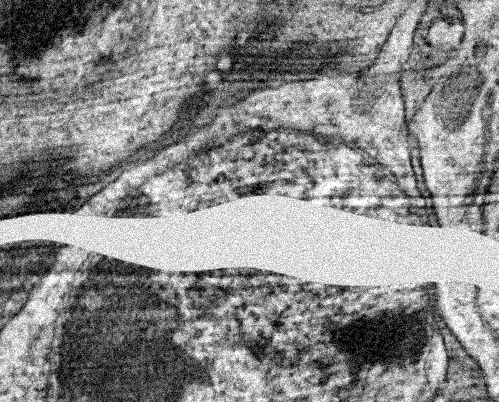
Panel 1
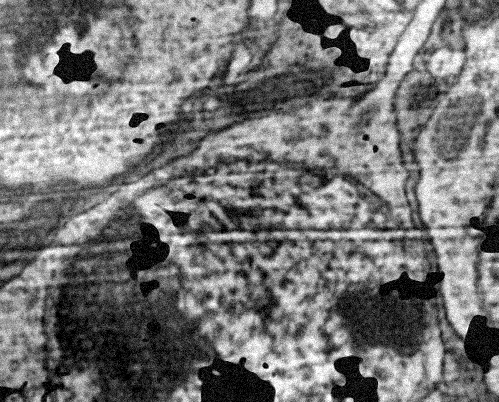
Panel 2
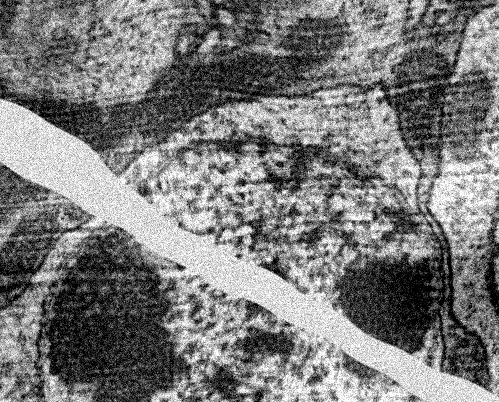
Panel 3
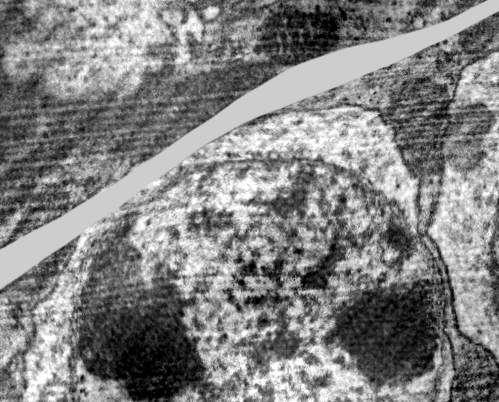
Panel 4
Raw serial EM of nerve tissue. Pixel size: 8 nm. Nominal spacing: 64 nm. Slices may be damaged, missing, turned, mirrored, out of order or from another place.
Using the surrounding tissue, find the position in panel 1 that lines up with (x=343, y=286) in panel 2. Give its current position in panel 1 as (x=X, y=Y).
(x=337, y=319)

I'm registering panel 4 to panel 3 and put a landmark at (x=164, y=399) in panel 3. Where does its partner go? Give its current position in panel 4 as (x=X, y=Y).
(x=188, y=398)

